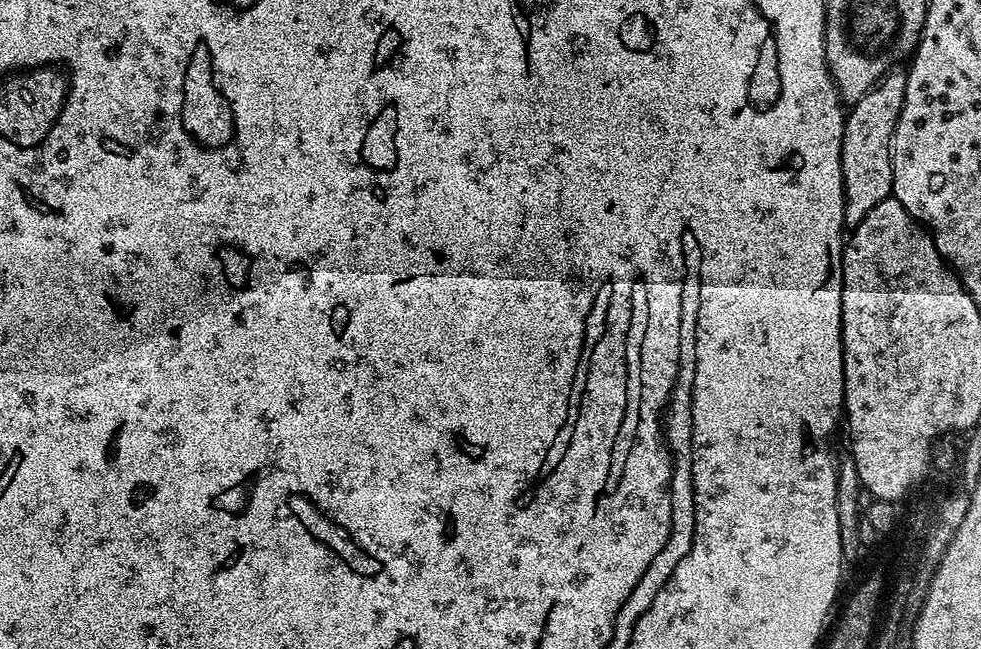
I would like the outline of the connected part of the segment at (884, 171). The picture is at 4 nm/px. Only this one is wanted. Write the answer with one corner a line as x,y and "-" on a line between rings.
893,70
886,73
872,89
855,101
847,109
844,121
844,137
842,138
842,182
844,183
844,227
851,230
856,228
878,202
892,196
892,163
890,162
890,146
894,138
894,130
900,121
902,102
906,98
907,71

